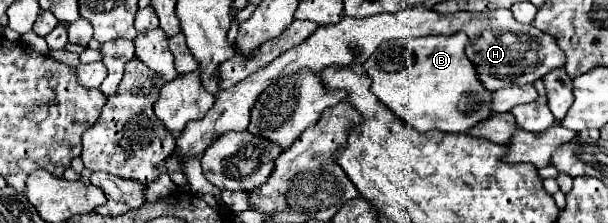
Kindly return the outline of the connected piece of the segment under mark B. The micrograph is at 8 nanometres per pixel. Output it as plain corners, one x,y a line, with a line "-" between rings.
421,36
383,42
363,64
363,72
373,80
373,94
391,108
409,128
417,132
465,132
489,118
491,92
477,78
473,62
465,56
467,36

